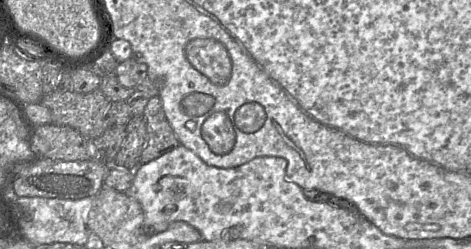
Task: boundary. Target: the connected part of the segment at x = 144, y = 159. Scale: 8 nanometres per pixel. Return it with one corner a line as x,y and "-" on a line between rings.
160,96
149,98
143,116
147,128
147,142
140,156
140,164
146,164
180,145
166,118

